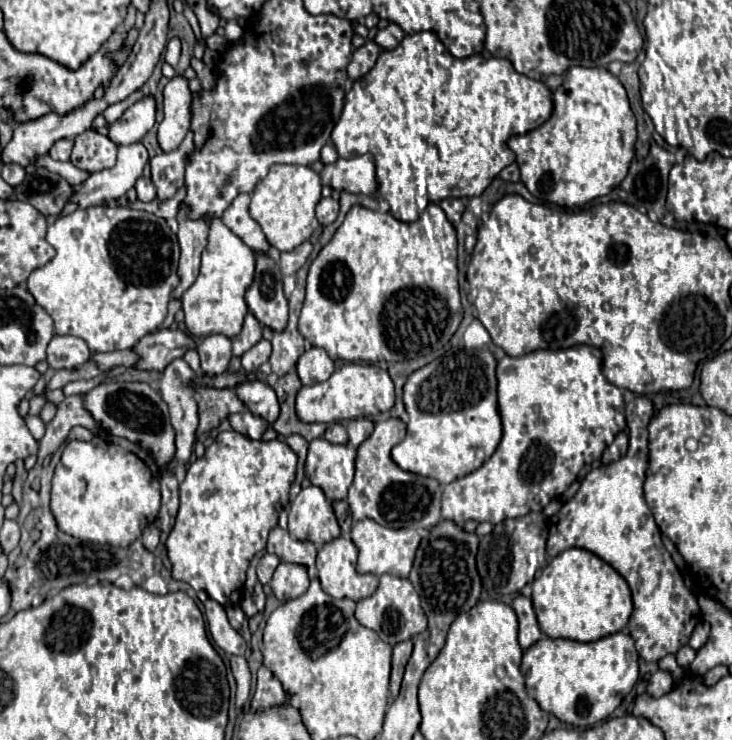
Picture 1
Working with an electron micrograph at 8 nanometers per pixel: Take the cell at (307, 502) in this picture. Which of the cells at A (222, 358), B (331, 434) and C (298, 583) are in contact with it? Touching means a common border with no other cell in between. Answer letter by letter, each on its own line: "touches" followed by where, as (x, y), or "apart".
A: apart
B: apart
C: apart

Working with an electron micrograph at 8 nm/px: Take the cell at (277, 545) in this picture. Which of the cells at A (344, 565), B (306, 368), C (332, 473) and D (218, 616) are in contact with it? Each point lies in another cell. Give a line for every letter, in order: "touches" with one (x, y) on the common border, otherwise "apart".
A: touches (315, 558)
B: apart
C: apart
D: apart

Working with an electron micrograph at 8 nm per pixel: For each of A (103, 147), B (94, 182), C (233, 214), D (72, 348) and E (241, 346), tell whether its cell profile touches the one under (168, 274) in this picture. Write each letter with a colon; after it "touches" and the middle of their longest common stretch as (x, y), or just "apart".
A: apart
B: touches (90, 206)
C: apart
D: touches (79, 338)
E: apart

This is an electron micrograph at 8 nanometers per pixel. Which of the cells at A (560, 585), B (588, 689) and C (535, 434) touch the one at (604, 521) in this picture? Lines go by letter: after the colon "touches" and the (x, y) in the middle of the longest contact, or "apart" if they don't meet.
A: touches (611, 566)
B: touches (634, 644)
C: touches (625, 415)

